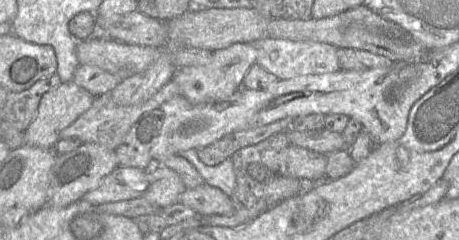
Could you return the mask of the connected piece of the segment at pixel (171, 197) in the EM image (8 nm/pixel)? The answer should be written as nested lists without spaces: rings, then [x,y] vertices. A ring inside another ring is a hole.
[[[154,164],[145,171],[148,188],[143,197],[159,209],[177,203],[180,195],[187,189],[180,176],[166,166]]]

